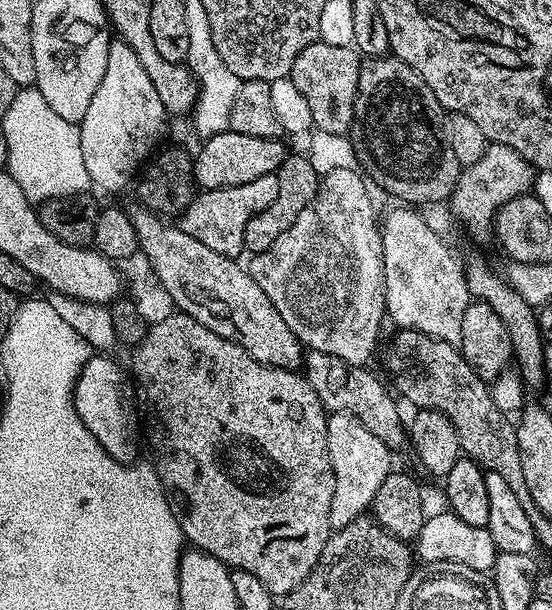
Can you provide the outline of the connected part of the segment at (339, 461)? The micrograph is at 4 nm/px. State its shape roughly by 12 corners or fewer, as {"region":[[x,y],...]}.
{"region":[[329,414],[332,527],[371,508],[393,452],[353,415]]}

